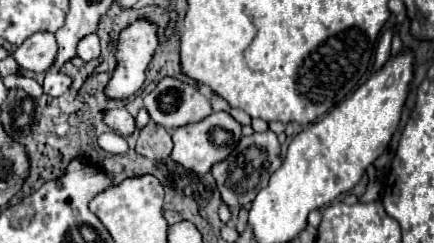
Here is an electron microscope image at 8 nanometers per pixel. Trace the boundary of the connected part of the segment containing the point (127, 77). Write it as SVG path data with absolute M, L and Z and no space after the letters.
M148 17L134 19L134 23L122 29L116 39L116 67L104 87L104 95L108 99L126 99L138 93L142 83L146 81L146 67L150 65L156 49L158 49L158 27Z

